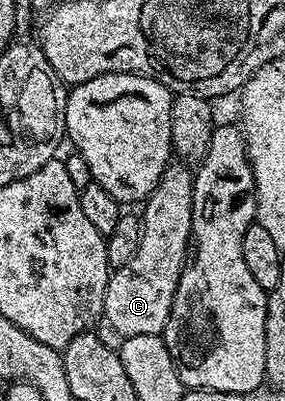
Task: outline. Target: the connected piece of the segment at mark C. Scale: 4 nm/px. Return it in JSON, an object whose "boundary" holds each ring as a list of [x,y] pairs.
{"boundary":[[[170,165],[165,168],[159,185],[144,200],[145,212],[139,215],[141,240],[135,257],[131,257],[127,265],[116,268],[107,281],[103,319],[118,331],[118,336],[161,335],[169,320],[175,289],[185,268],[193,212],[194,172],[188,166],[177,166],[181,167]]]}

